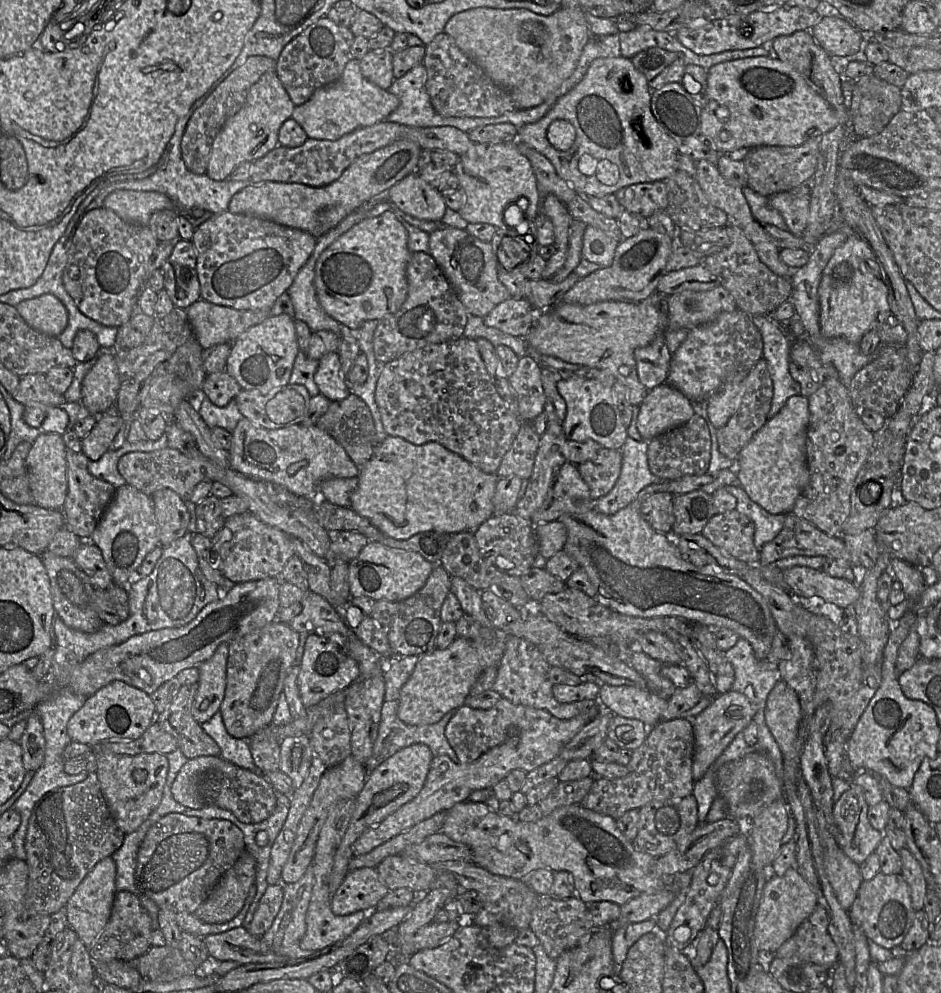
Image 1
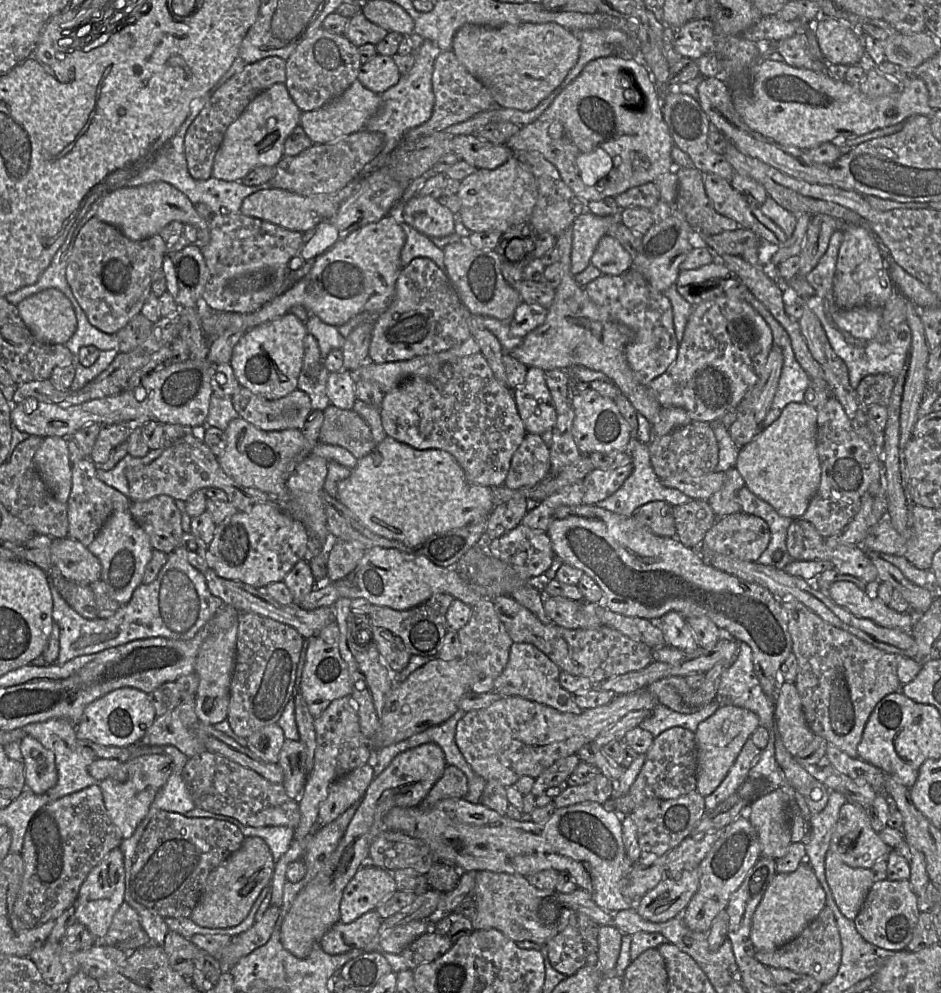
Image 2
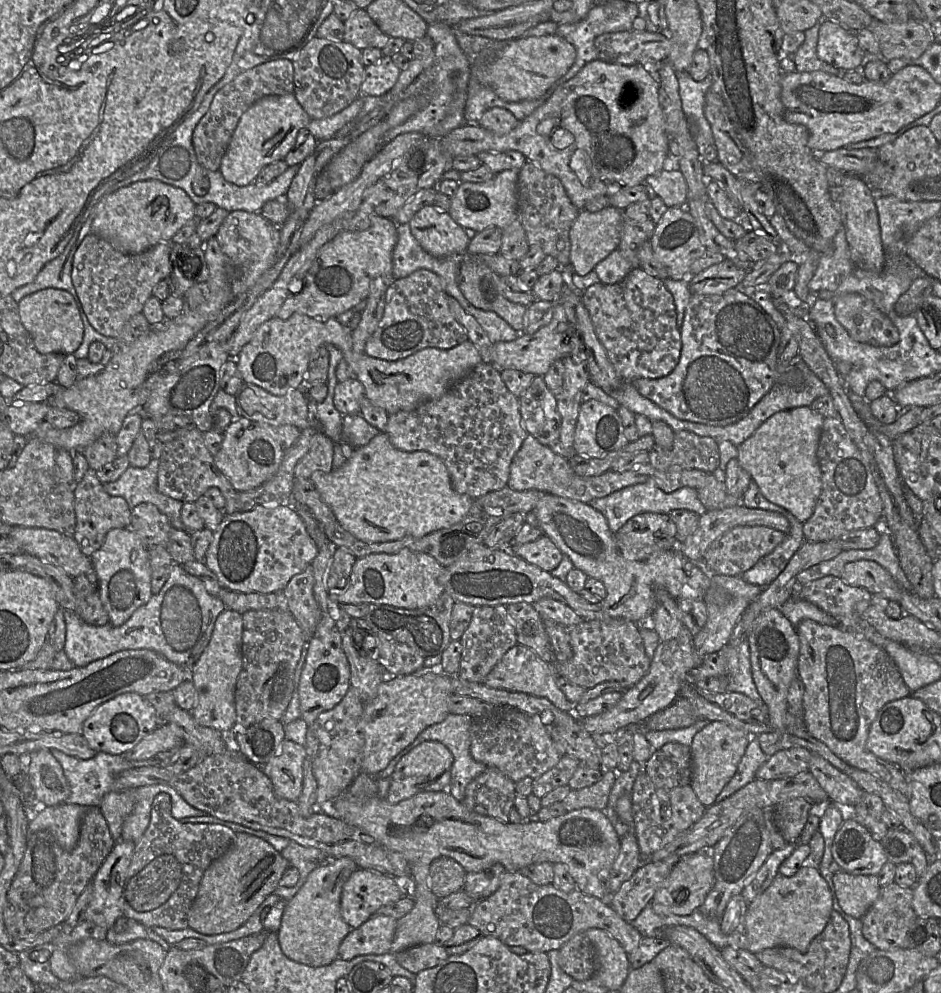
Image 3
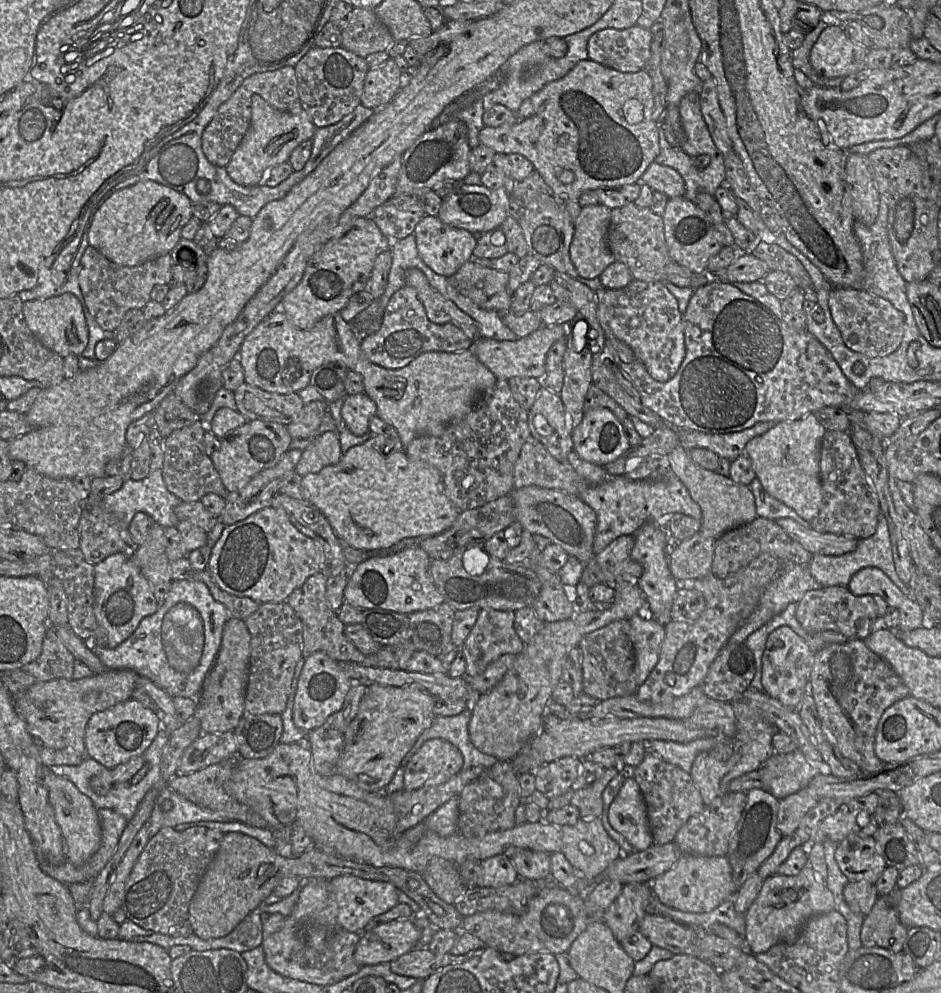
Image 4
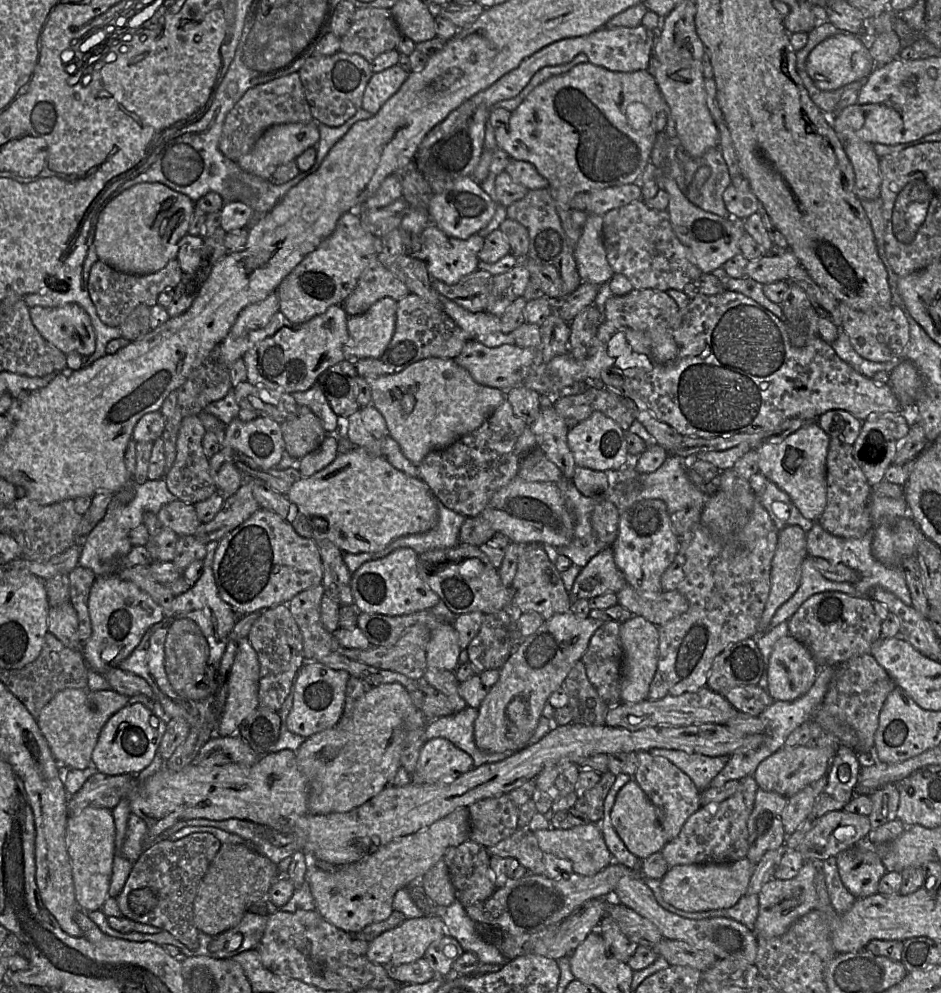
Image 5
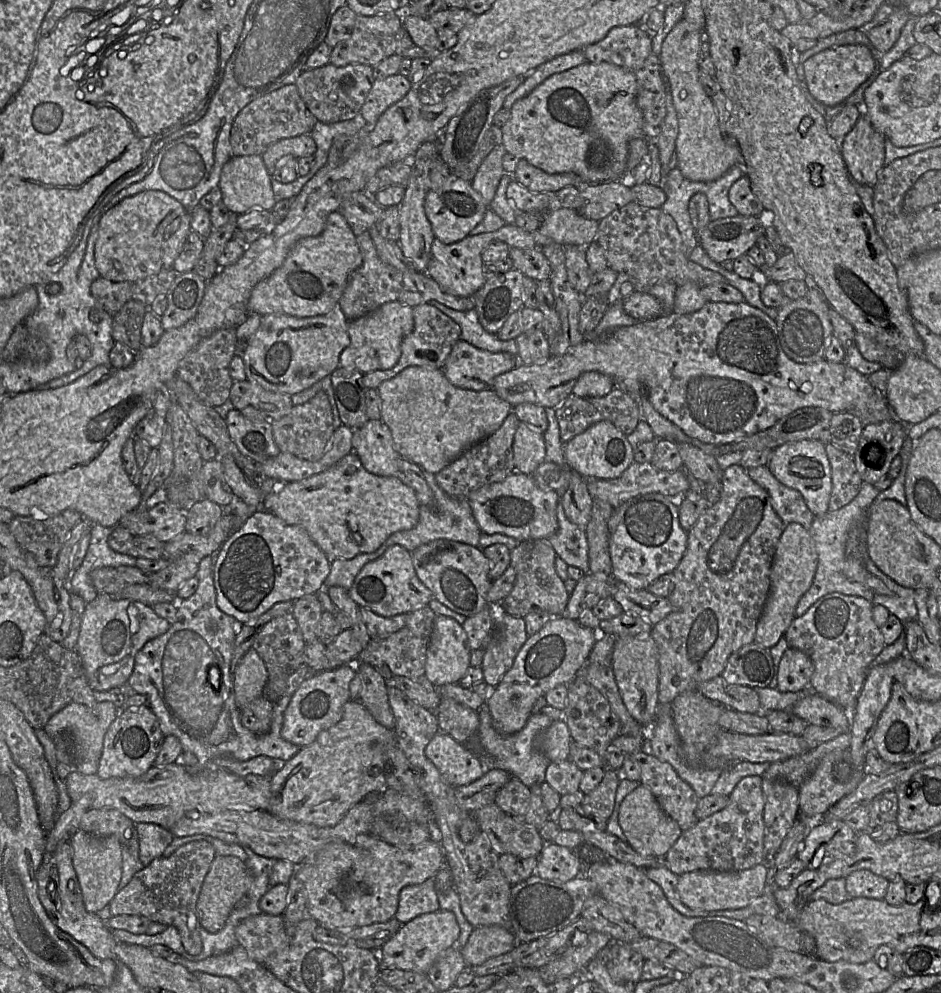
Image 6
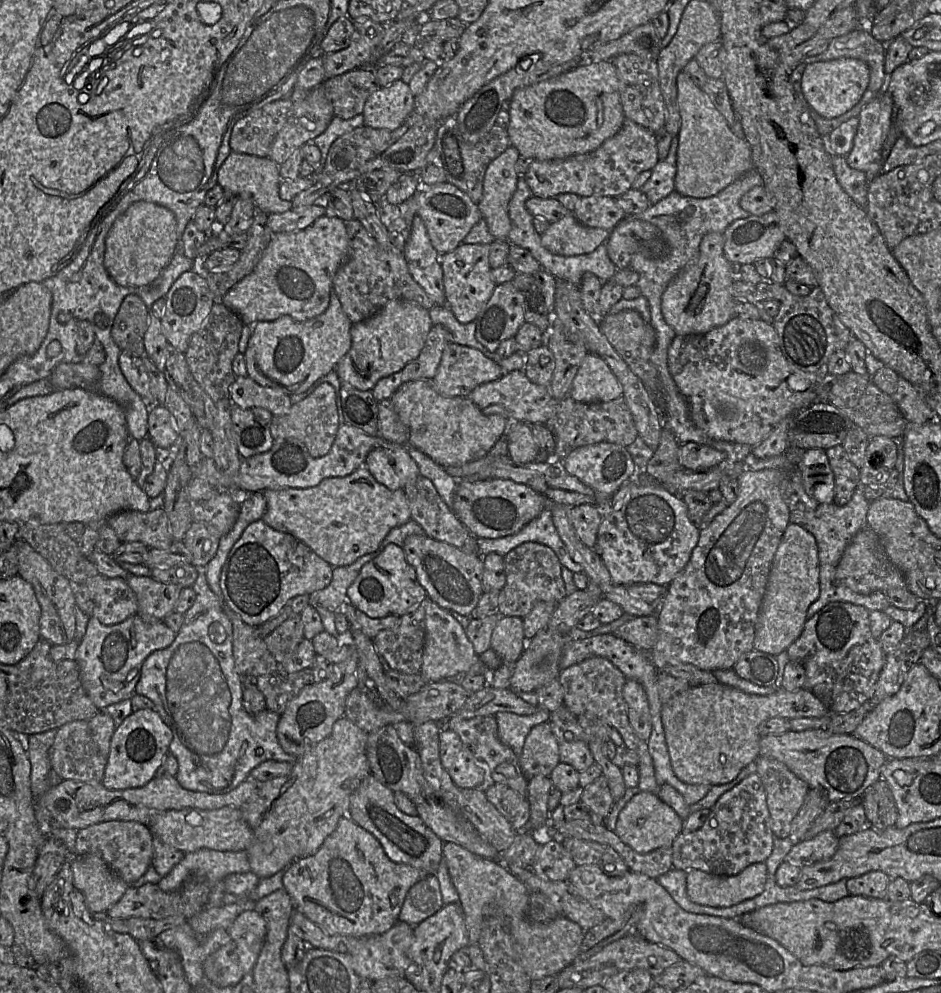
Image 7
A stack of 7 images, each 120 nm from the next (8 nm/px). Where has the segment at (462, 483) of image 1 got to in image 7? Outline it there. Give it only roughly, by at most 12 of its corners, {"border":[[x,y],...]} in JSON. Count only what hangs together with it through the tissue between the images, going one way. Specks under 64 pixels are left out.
{"border":[[365,464],[266,489],[261,519],[334,567],[411,519]]}

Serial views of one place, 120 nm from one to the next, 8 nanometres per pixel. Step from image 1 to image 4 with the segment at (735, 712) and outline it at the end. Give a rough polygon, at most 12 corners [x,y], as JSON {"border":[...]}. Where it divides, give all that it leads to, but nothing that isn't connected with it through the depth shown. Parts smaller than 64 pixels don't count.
{"border":[[701,752],[690,775],[705,805],[721,794],[720,782],[740,757],[727,761]]}

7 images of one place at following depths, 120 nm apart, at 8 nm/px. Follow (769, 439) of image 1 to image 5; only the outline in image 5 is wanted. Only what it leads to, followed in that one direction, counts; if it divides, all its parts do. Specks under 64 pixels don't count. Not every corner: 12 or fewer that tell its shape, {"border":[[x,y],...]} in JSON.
{"border":[[815,421],[755,449],[802,516],[826,506],[830,437]]}

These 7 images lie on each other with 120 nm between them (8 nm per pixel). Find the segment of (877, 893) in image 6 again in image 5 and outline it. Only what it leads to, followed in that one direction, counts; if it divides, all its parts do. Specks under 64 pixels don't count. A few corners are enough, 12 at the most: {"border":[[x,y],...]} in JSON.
{"border":[[868,840],[836,856],[856,899],[876,894],[887,872]]}

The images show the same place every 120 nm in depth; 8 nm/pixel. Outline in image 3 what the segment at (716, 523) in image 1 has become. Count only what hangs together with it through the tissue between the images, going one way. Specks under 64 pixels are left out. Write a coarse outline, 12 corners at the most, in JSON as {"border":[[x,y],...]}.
{"border":[[737,526],[710,544],[711,574],[742,576],[784,540],[767,526]]}

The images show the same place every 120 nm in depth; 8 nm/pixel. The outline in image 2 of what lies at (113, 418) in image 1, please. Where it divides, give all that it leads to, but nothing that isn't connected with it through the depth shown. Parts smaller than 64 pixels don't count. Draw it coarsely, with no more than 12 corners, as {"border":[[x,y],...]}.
{"border":[[102,425],[88,458],[106,462],[111,451],[128,440],[135,426]]}

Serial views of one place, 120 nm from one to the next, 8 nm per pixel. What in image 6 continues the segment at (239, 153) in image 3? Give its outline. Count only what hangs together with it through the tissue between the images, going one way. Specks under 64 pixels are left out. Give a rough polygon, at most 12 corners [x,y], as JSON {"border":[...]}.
{"border":[[308,134],[279,140],[261,155],[271,173],[287,155],[314,156]]}

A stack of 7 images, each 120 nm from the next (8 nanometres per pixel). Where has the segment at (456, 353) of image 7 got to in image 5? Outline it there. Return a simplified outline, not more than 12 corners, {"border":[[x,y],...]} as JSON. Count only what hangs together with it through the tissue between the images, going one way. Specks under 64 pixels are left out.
{"border":[[468,340],[454,360],[478,384],[505,392],[539,361],[539,348]]}

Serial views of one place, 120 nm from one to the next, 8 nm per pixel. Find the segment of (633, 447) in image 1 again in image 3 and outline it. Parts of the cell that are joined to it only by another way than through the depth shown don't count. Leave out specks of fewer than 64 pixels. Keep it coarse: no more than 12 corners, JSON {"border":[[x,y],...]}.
{"border":[[653,481],[589,505],[614,534],[641,513],[707,511],[694,488],[666,493]]}

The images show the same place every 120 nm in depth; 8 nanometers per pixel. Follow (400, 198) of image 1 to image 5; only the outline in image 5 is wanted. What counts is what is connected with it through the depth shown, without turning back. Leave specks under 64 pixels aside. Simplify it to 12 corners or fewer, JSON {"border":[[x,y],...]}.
{"border":[[430,223],[408,253],[433,280],[453,285],[476,271],[484,238],[445,234]]}

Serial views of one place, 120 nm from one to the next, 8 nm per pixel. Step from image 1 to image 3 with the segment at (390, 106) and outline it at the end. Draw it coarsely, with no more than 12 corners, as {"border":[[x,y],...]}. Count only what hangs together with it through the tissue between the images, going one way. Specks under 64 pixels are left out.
{"border":[[359,96],[349,106],[323,119],[311,119],[307,129],[325,141],[363,108]]}

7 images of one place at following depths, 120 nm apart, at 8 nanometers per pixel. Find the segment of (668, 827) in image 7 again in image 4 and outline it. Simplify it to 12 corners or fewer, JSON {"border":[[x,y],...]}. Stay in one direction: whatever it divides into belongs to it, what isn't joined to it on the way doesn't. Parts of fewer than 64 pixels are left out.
{"border":[[627,779],[609,822],[634,850],[653,845],[646,803]]}

